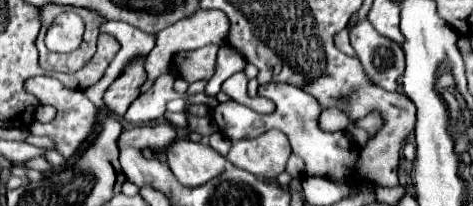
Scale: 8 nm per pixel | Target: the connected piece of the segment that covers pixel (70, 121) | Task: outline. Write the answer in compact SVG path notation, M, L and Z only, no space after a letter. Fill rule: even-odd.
M31 77L25 83L27 91L35 93L35 97L45 103L45 105L53 105L57 109L57 117L51 123L33 123L29 127L29 131L33 135L49 135L51 139L55 139L57 143L57 151L71 159L81 147L83 143L89 141L89 137L95 135L97 131L97 123L99 123L99 109L85 97L83 91L75 91L75 89L67 89L63 83L59 83L53 77Z

